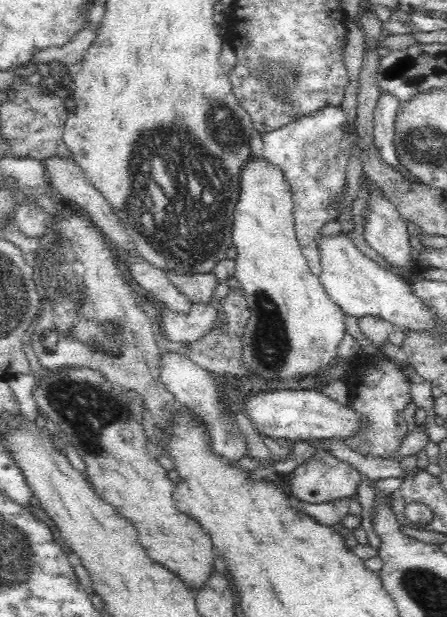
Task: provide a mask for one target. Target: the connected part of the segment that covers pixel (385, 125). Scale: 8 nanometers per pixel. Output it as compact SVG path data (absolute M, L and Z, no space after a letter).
M387 91L380 93L374 114L375 144L381 158L388 162L394 169L400 167L395 148L395 121L400 101Z

